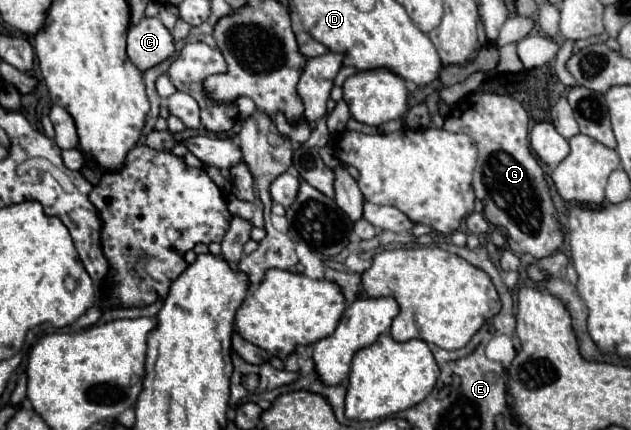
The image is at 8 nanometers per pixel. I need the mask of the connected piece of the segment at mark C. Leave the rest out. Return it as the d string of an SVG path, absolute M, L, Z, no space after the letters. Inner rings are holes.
M145 17L127 33L127 55L141 71L165 61L173 51L173 35L159 17Z

